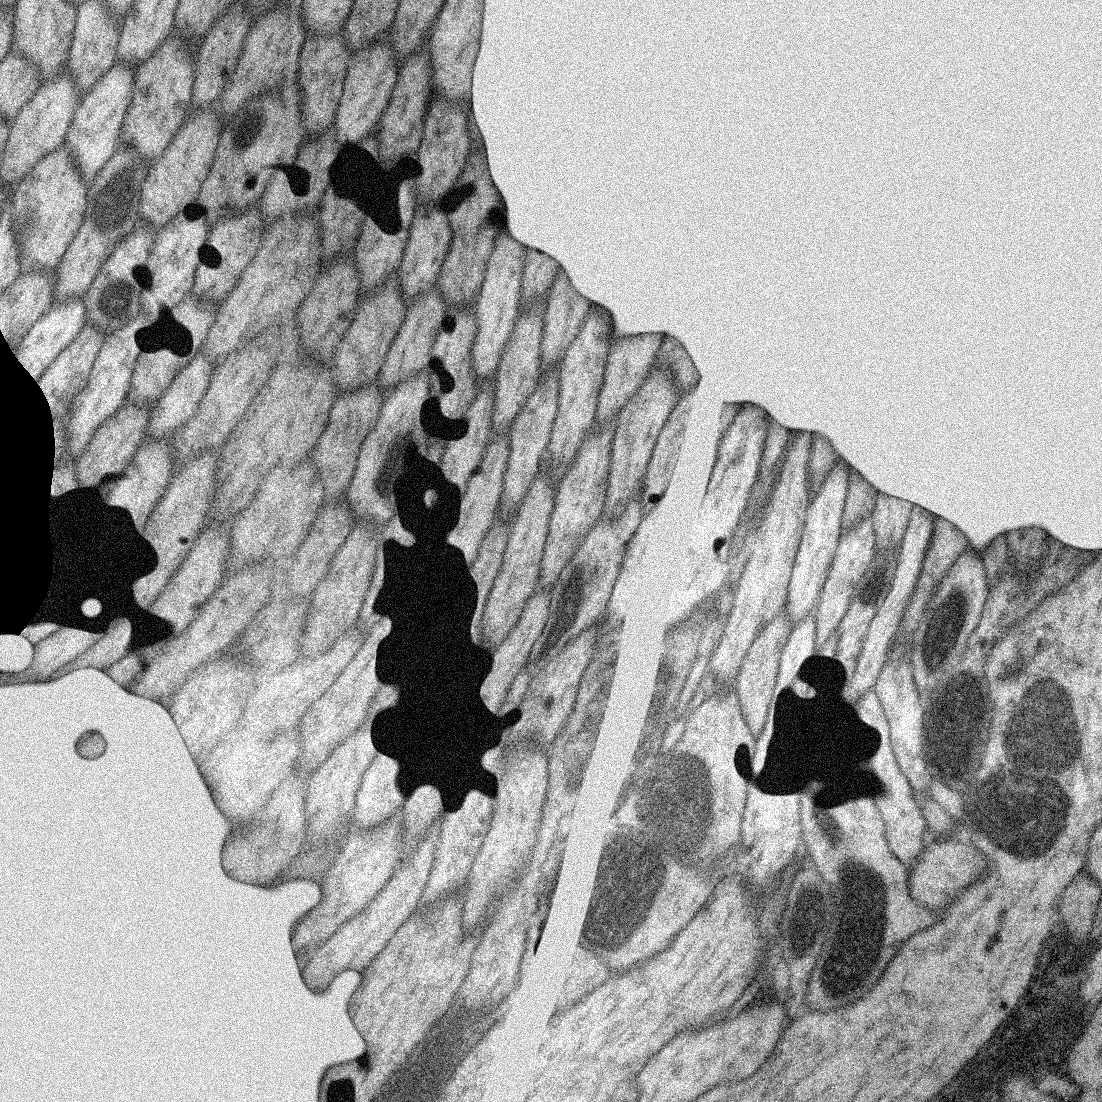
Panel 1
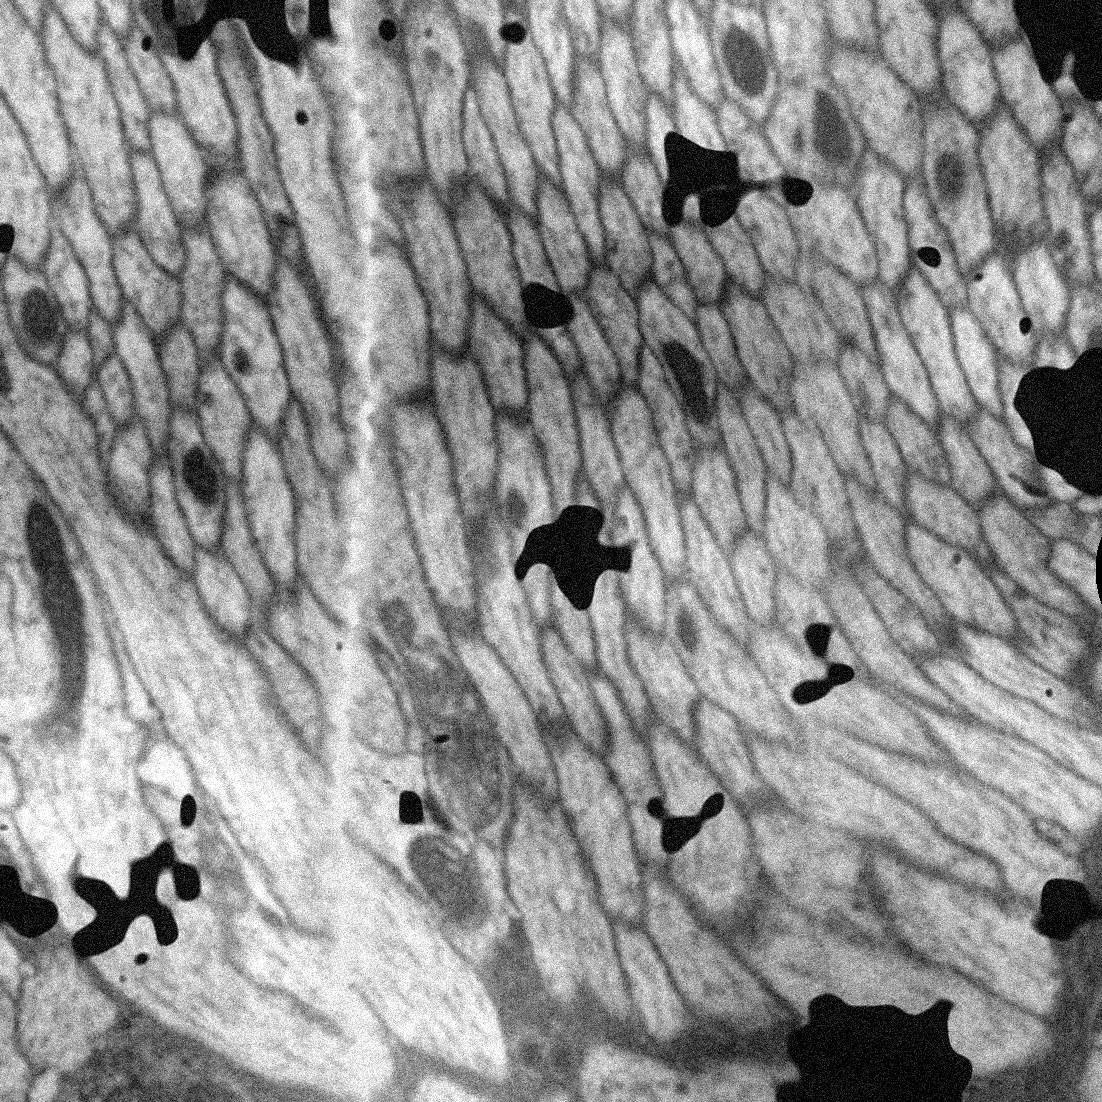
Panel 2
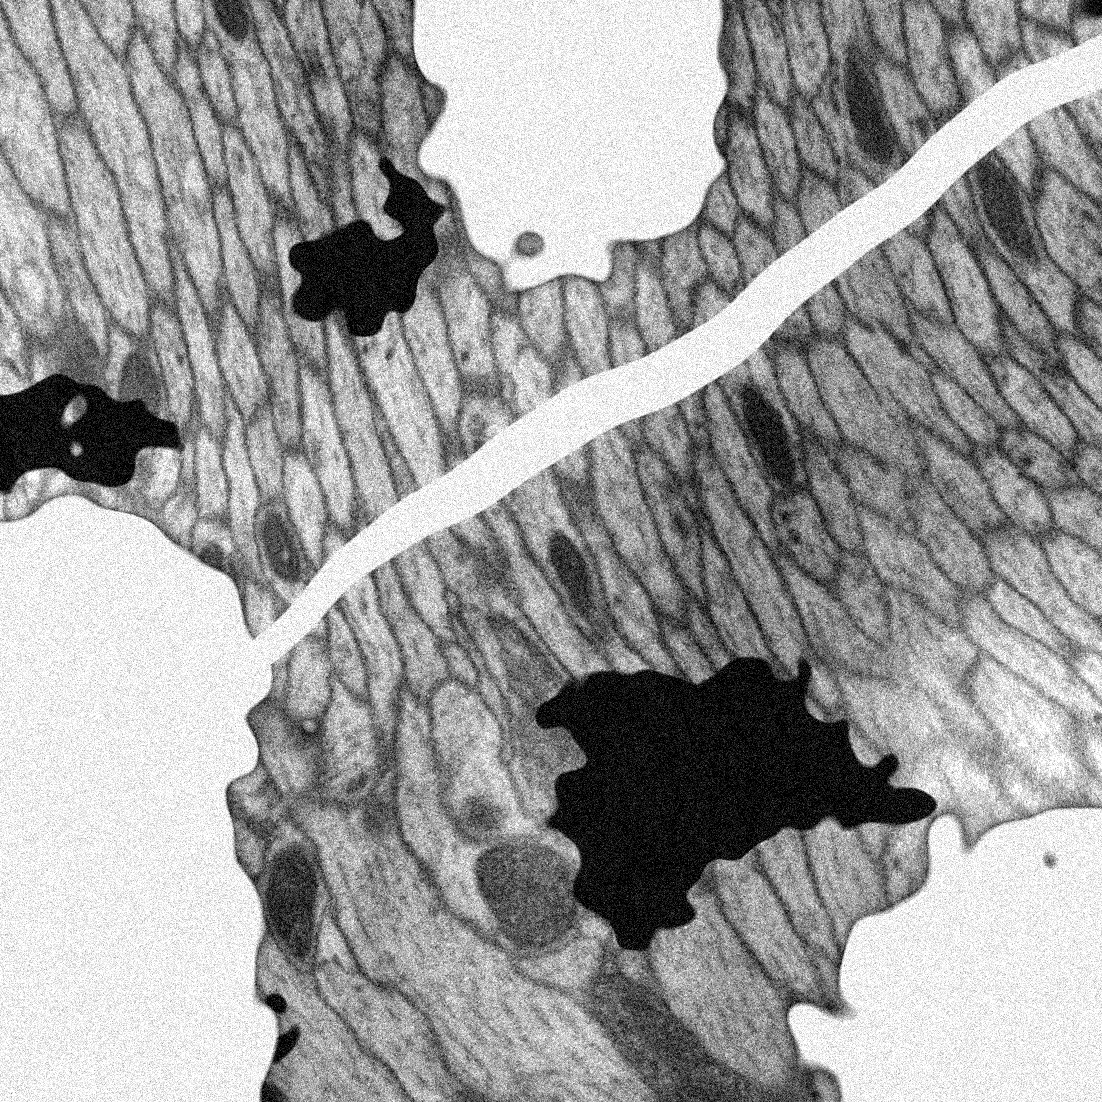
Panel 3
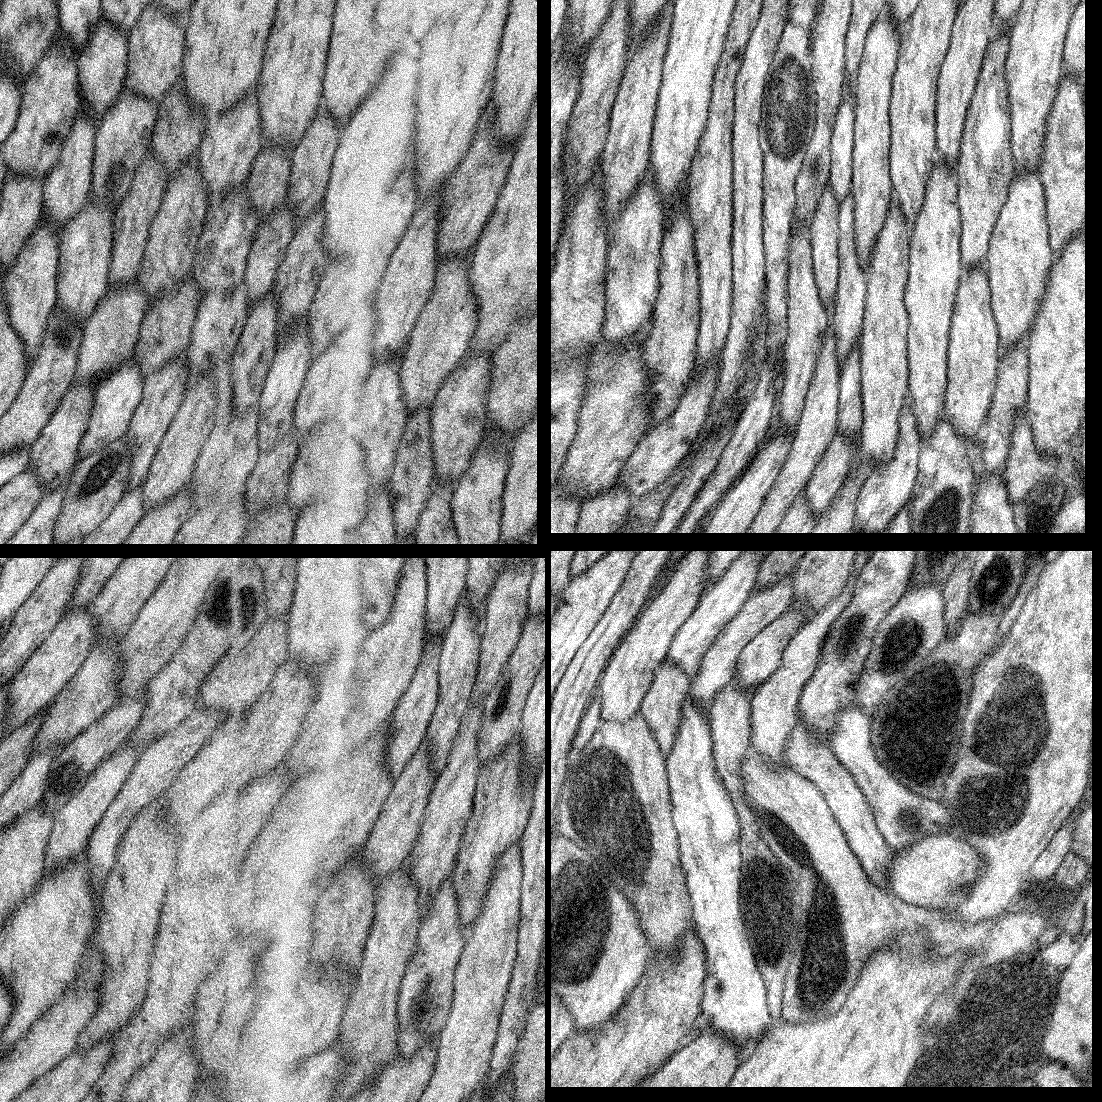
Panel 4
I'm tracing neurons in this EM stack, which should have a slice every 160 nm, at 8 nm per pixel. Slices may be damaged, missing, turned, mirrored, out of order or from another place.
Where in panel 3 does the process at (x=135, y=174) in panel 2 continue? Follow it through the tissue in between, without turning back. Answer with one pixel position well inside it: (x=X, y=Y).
(x=237, y=272)

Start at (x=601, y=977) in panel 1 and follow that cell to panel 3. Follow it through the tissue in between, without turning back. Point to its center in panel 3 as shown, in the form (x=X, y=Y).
(x=571, y=968)

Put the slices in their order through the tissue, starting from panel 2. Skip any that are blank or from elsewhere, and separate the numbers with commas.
2, 3, 1, 4

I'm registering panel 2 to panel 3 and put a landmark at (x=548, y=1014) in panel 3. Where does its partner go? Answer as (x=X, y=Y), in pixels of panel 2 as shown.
(x=481, y=1013)

